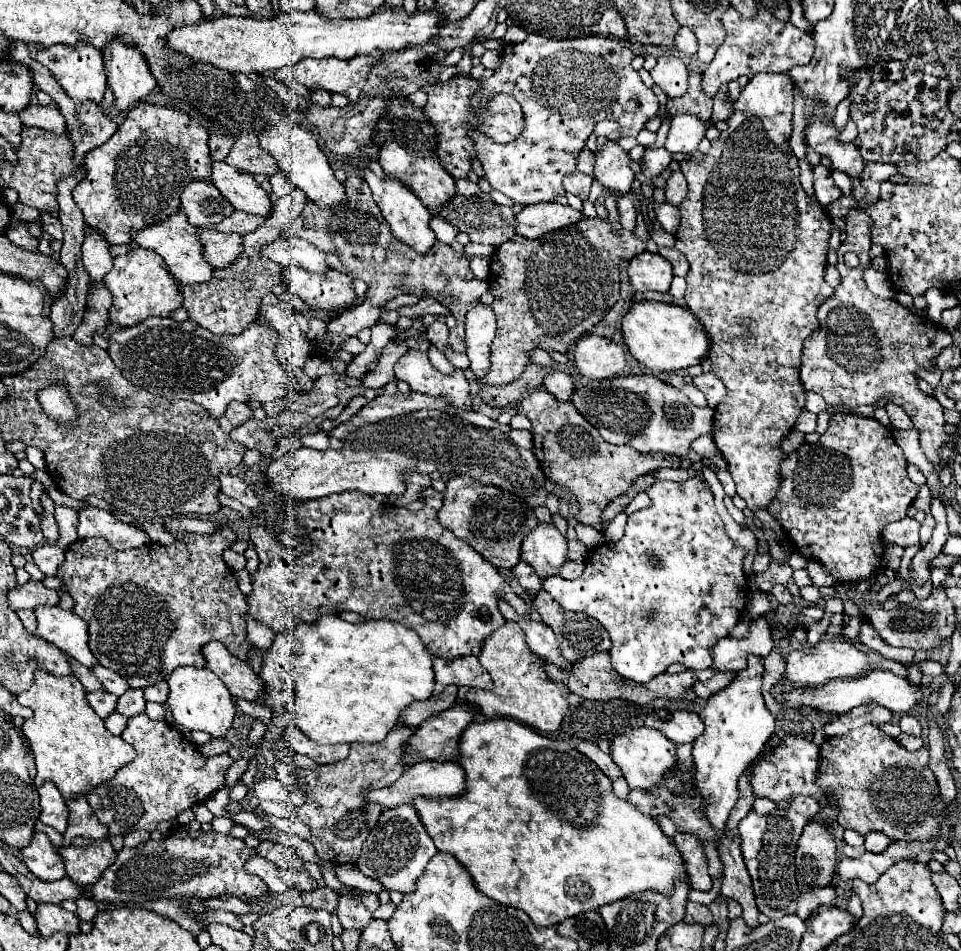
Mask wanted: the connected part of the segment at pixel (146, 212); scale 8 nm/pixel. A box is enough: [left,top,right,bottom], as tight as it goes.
[72,103,212,245]

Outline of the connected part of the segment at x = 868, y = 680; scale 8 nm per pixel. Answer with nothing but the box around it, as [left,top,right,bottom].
[784,671,924,713]

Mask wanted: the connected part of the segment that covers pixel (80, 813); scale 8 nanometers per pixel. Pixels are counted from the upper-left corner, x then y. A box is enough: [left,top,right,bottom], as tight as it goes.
[64,797,108,845]

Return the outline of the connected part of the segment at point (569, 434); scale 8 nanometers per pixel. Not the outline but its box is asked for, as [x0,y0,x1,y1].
[516,391,682,527]

